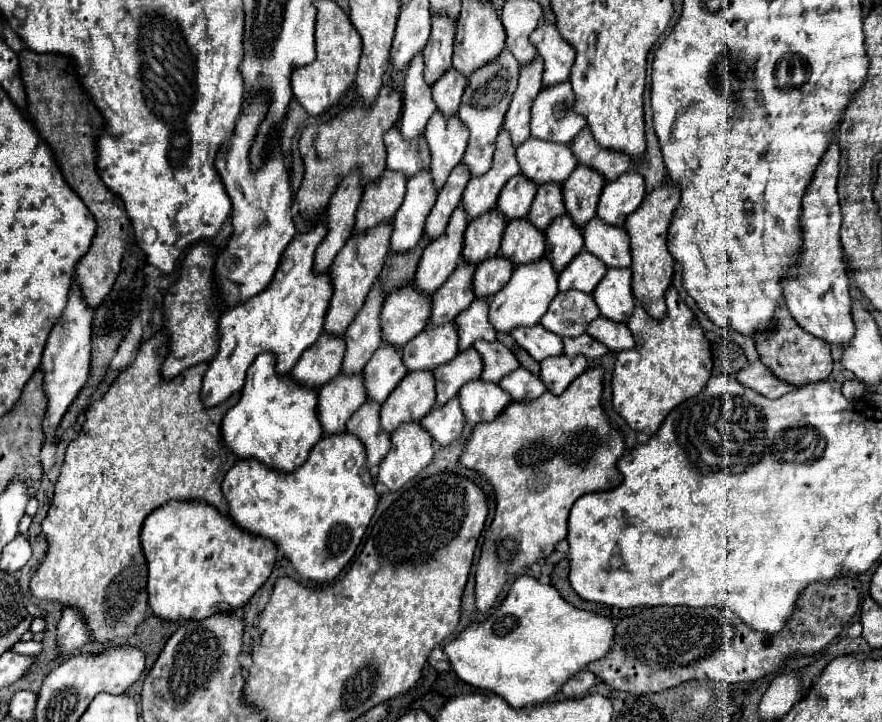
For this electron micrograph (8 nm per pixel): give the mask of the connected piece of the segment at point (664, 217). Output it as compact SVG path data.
M673 183L669 185L661 185L659 189L653 189L643 203L639 205L639 209L635 213L631 213L625 221L625 229L631 237L631 271L633 271L633 295L637 299L637 303L655 319L661 321L667 313L665 307L665 291L671 285L673 279L673 257L667 251L667 229L671 225L673 213L679 205L679 193L677 187Z

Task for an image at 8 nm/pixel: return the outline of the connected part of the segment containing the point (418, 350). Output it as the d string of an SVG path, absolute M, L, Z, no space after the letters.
M453 323L441 325L441 329L423 329L401 349L407 373L433 371L449 363L455 355L457 335L453 333Z

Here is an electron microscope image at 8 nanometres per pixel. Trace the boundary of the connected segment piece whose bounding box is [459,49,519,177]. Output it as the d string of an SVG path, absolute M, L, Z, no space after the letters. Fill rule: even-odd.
M505 49L493 65L485 65L481 73L473 73L473 81L469 81L465 87L459 119L469 129L469 145L463 155L463 165L469 169L471 177L481 177L481 173L489 171L493 149L495 149L495 137L501 129L501 121L507 113L509 101L517 87L517 77L519 77L519 65L515 57Z

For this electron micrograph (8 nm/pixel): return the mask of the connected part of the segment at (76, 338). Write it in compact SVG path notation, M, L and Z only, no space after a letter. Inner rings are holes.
M73 285L69 293L69 301L65 307L65 313L61 321L57 321L55 329L51 331L45 351L43 351L43 361L41 361L41 371L43 371L43 391L47 395L47 411L41 423L43 429L43 445L55 443L55 431L57 425L61 423L61 417L65 415L67 407L71 401L77 397L81 387L87 381L89 375L89 353L91 353L91 317L93 311L85 305L85 301L79 295L77 285Z

